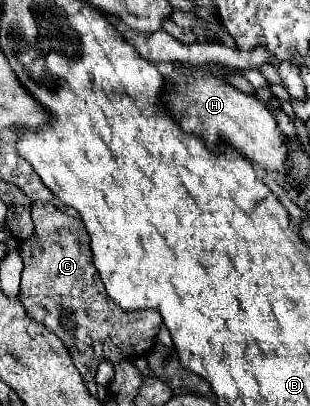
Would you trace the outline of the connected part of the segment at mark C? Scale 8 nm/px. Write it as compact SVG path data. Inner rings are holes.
M33 201L31 217L35 223L35 235L21 243L21 257L25 269L21 275L21 293L19 293L29 317L35 319L37 323L43 323L53 335L57 335L63 341L63 345L67 347L73 359L73 365L79 369L83 379L93 379L97 367L103 361L117 365L123 359L143 357L155 345L155 337L163 323L161 315L153 309L123 311L119 305L111 301L111 297L107 297L105 287L91 259L89 233L85 231L85 225L79 217L71 217L59 211L57 207L53 207L51 203L43 203L43 201Z

